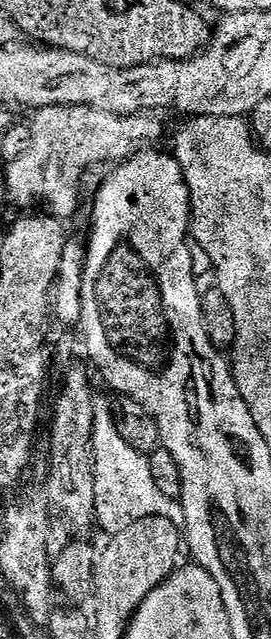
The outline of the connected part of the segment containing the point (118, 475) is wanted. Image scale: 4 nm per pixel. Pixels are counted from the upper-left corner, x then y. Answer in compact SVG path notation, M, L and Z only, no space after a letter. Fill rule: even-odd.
M96 421L93 425L91 443L94 469L94 510L97 527L109 537L125 530L144 517L160 516L172 521L179 529L185 528L181 502L166 495L159 487L152 467L143 452L132 449L122 437L113 422Z

